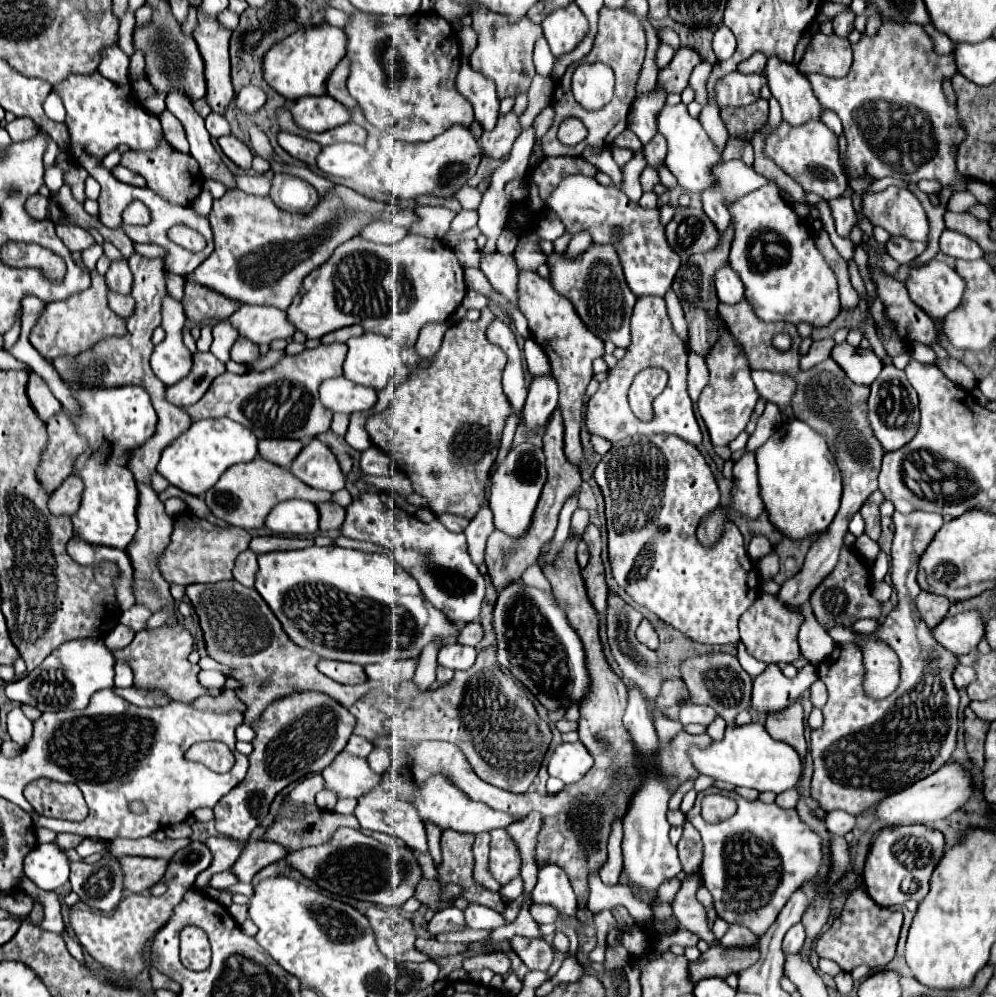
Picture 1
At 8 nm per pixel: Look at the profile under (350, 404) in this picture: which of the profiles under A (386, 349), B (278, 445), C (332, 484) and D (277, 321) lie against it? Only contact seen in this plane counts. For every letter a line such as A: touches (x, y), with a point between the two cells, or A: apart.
A: touches (359, 384)
B: apart
C: apart
D: apart

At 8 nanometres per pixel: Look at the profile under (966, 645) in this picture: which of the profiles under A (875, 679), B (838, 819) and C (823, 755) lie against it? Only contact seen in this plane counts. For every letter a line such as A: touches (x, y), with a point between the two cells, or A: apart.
A: apart
B: apart
C: touches (941, 645)

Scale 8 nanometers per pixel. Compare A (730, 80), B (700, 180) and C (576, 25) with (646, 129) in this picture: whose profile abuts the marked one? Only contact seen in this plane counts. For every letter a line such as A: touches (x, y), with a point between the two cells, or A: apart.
A: apart
B: touches (657, 115)
C: apart

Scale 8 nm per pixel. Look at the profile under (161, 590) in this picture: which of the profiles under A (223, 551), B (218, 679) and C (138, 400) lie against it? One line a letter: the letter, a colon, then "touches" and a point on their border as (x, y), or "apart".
A: touches (162, 552)
B: apart
C: touches (135, 516)

